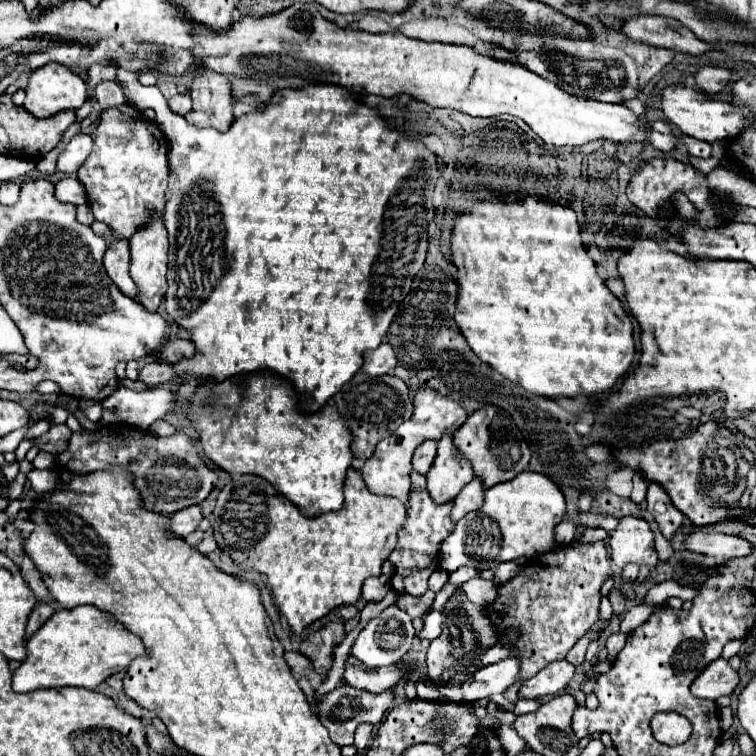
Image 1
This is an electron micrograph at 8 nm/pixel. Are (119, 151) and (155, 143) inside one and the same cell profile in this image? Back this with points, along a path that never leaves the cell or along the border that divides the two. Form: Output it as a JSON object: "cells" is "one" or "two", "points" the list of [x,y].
{"cells":"one","points":[[122,158],[154,147]]}

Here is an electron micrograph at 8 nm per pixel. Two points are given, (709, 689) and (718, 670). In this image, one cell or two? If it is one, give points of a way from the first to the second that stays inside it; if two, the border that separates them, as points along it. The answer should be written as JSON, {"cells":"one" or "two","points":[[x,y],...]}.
{"cells":"one","points":[[703,683]]}

